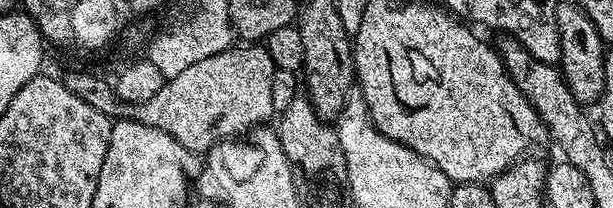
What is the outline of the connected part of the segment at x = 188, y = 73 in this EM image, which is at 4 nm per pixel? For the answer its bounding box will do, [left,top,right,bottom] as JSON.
[63,46,274,154]

